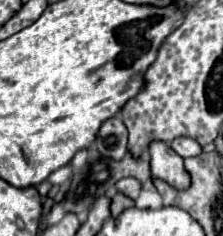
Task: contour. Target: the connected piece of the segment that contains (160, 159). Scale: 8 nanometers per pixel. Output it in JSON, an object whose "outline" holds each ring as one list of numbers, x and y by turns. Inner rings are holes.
{"outline":[[152,142,150,156,150,168,154,178,168,182,176,190,186,190,190,186,188,172,184,170,184,160,166,142]]}

